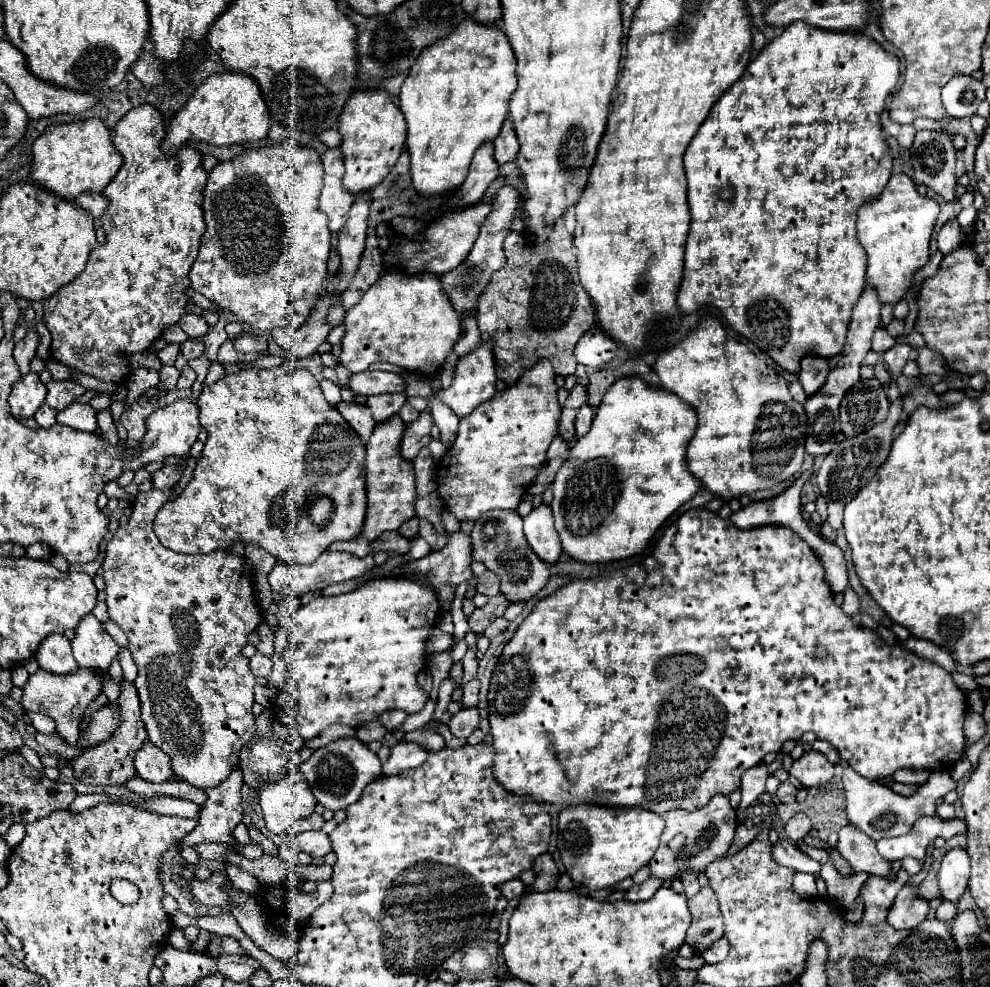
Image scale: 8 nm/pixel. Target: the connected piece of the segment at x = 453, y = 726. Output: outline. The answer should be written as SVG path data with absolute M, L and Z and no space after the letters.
M478 707L460 709L456 715L452 715L448 727L456 737L468 737L476 727L480 725L480 713Z

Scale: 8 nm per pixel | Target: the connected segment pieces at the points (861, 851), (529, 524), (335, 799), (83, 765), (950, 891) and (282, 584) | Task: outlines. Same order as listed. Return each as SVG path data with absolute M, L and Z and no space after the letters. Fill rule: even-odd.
M846 825L838 831L838 837L840 841L836 849L856 873L864 871L864 873L880 875L880 877L890 875L888 861L882 859L876 851L876 841L870 839L866 833L862 833L858 827Z
M542 503L540 507L534 507L530 515L524 517L524 535L528 539L528 545L542 561L550 565L558 561L562 553L562 545L552 521L550 505Z
M342 737L342 739L328 743L326 747L316 749L312 753L312 757L298 767L298 771L308 781L318 803L322 803L326 809L340 811L340 809L346 809L348 805L352 805L354 801L358 801L358 797L362 795L362 789L370 781L374 781L376 777L382 775L382 765L380 765L380 759L376 757L376 753L372 753L368 749L368 745L364 745L360 739Z
M124 681L116 705L120 707L120 725L112 731L112 737L108 737L106 741L94 747L88 747L80 757L72 761L74 777L88 785L118 785L118 783L126 783L130 777L136 775L132 761L148 735L144 729L144 721L140 717L140 699L138 699L134 683Z
M962 847L950 849L944 855L938 871L938 885L942 891L942 899L958 901L968 885L968 877L970 877L970 861L966 849Z
M324 551L310 565L286 565L284 561L278 561L274 565L274 569L268 573L268 581L272 585L272 591L284 593L284 597L302 597L308 591L320 591L320 589L324 589L328 585L334 585L334 583L342 583L342 581L354 579L354 577L360 577L366 571L370 571L372 567L374 567L372 555L366 555L366 557L356 559L356 557L352 557L350 553L344 553L344 551L338 551L338 553Z

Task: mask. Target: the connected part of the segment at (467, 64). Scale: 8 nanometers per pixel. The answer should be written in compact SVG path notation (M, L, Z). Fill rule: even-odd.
M466 17L448 37L442 37L420 51L420 57L416 57L416 65L412 65L398 95L398 105L408 123L406 147L410 149L410 173L418 193L444 193L466 179L474 151L484 141L492 141L508 117L508 101L516 89L514 69L516 57L512 57L512 45L508 45L504 29L484 29L482 25L476 25L472 17Z

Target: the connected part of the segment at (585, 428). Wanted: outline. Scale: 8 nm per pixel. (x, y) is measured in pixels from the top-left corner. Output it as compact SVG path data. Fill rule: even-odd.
M582 405L580 411L578 411L578 417L576 417L576 435L582 437L590 431L592 427L592 419L594 419L594 411L590 405Z

